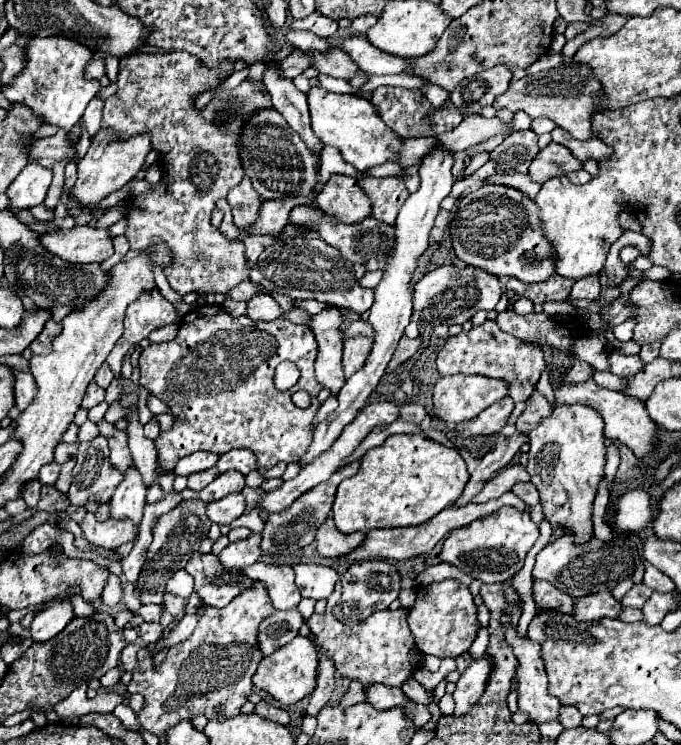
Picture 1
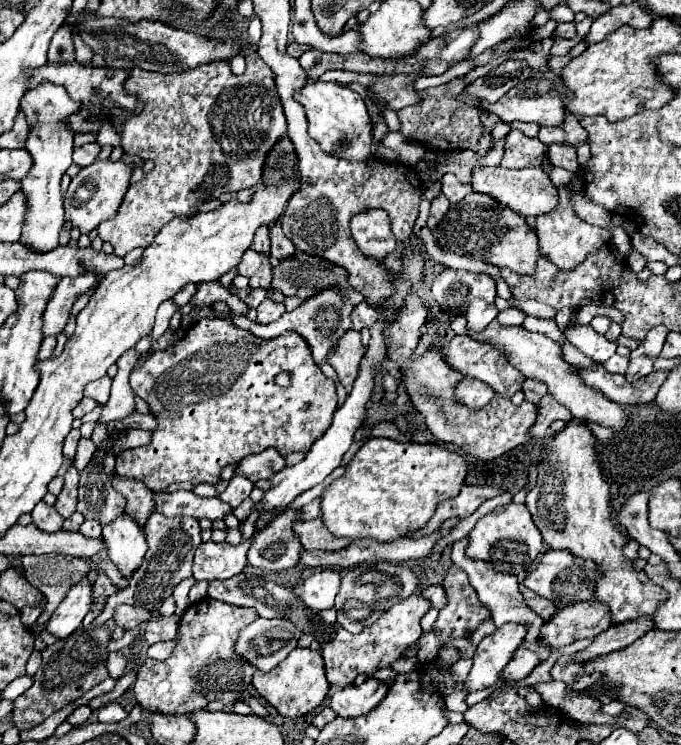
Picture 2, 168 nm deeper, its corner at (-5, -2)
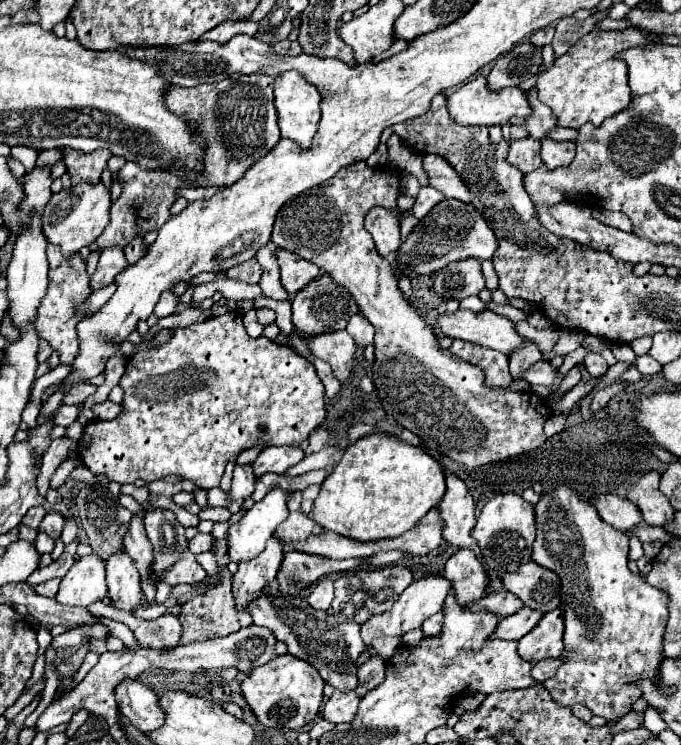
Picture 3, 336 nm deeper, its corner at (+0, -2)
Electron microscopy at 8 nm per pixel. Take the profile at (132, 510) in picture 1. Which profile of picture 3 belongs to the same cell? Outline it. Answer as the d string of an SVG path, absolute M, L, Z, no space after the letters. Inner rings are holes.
M124 550L110 554L106 562L106 580L108 580L108 598L116 602L116 608L132 610L142 604L138 570Z

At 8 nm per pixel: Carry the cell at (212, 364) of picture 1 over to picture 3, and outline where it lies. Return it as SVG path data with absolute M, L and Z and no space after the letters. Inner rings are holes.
M230 312L230 314L222 314L222 316L212 316L200 324L192 324L192 326L186 326L186 328L176 328L170 342L160 346L160 348L154 348L150 352L136 352L128 364L126 364L126 372L120 380L120 386L124 390L124 402L122 402L122 412L118 418L114 420L108 420L108 422L102 422L102 420L96 420L96 422L90 422L86 428L84 428L84 434L80 438L80 456L84 460L84 464L94 472L94 474L106 474L110 480L118 482L118 484L134 484L136 480L144 480L146 484L154 482L154 480L160 480L168 474L176 474L176 476L182 476L186 480L192 480L196 486L208 490L208 488L214 488L214 486L220 486L220 480L222 480L222 474L224 474L224 468L228 464L228 460L236 458L240 452L244 450L250 450L254 446L300 446L302 440L306 440L314 428L318 428L326 416L326 408L324 408L324 384L322 380L318 378L314 366L300 358L290 346L282 346L282 344L276 344L264 336L260 338L250 338L244 324L242 324L242 314L238 312Z

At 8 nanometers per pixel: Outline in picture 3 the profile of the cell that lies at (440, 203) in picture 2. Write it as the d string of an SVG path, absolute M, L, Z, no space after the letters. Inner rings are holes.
M422 188L420 192L418 192L418 196L416 196L416 204L414 204L414 208L412 208L412 214L418 218L418 220L422 220L438 202L442 202L444 200L444 194L442 192L438 192L438 190L434 190L434 188Z

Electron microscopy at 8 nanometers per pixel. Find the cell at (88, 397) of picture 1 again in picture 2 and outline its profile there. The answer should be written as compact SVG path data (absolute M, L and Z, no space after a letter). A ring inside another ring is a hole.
M83 398L83 400L75 406L73 416L75 416L75 418L83 418L83 416L85 416L87 412L91 412L95 406L97 406L97 402L95 402L95 400L91 400L91 398Z

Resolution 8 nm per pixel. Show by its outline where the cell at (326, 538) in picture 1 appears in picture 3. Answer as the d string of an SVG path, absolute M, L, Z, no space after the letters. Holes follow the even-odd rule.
M295 491L291 494L288 501L288 518L276 528L276 536L286 542L286 544L294 544L294 542L306 542L306 538L310 538L310 534L322 534L322 528L302 512L301 508L302 494L301 491Z

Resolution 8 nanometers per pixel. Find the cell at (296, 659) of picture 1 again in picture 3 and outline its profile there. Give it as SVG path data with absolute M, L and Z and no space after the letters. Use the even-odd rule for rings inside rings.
M292 654L276 656L268 664L262 664L250 672L242 682L242 694L258 720L270 728L302 728L312 722L322 704L322 676L314 666L294 658Z

